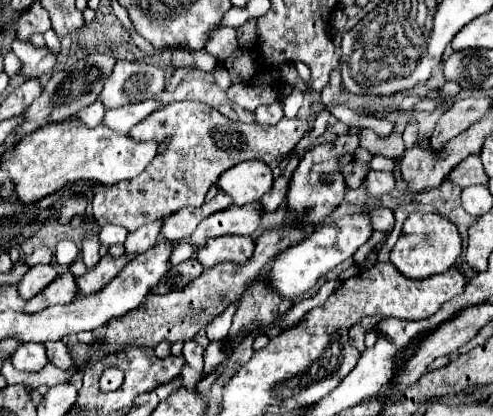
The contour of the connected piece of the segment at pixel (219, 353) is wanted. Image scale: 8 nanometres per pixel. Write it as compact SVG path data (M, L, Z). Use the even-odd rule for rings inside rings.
M221 341L209 343L209 347L205 349L205 373L211 373L213 369L217 369L225 359L227 355L223 353L223 343Z

